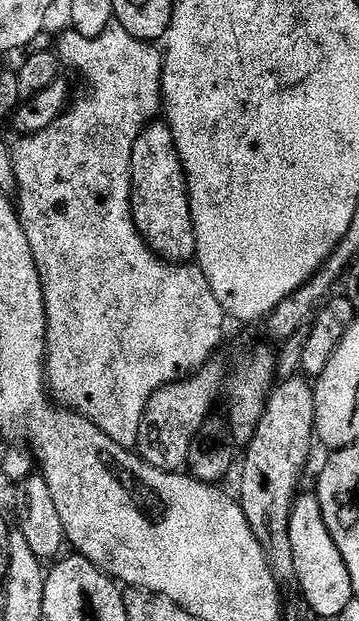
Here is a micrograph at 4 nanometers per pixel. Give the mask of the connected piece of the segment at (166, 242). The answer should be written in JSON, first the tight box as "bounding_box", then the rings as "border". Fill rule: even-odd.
{"bounding_box":[132,122,196,265],"border":[[[149,122],[132,150],[132,219],[153,255],[176,265],[187,264],[195,256],[196,234],[192,224],[192,206],[188,200],[188,178],[184,176],[184,166],[180,163],[176,142],[167,122]]]}

